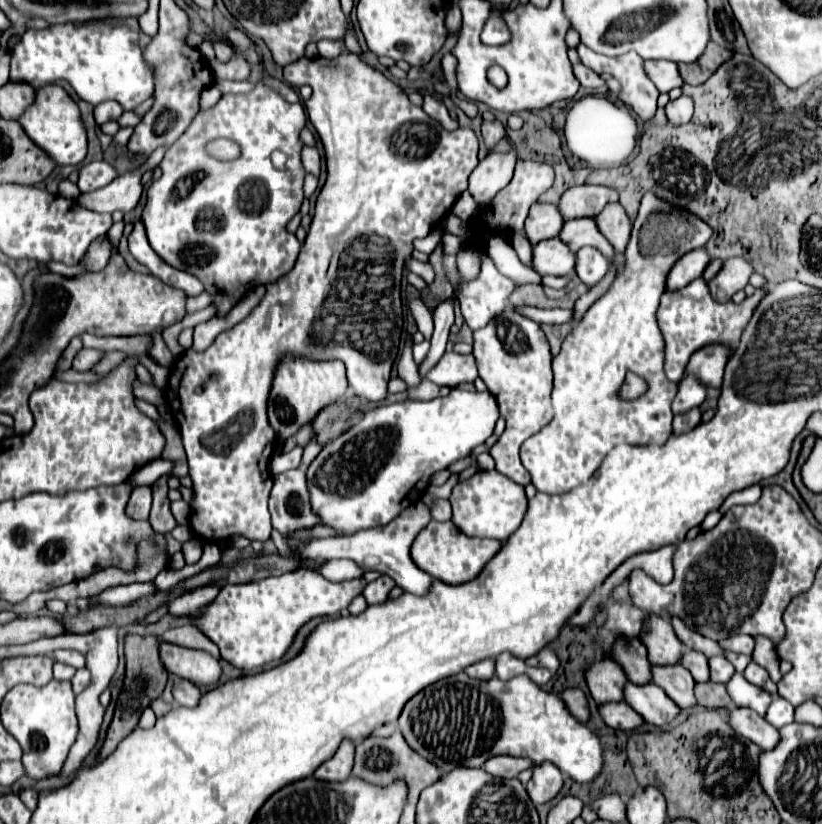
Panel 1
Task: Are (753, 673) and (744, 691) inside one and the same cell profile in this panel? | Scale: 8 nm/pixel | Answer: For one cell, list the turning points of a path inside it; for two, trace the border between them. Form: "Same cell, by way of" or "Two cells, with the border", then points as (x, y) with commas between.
Two cells, with the border (743, 673), (744, 677), (751, 684), (766, 690), (766, 693), (771, 694), (772, 697)

